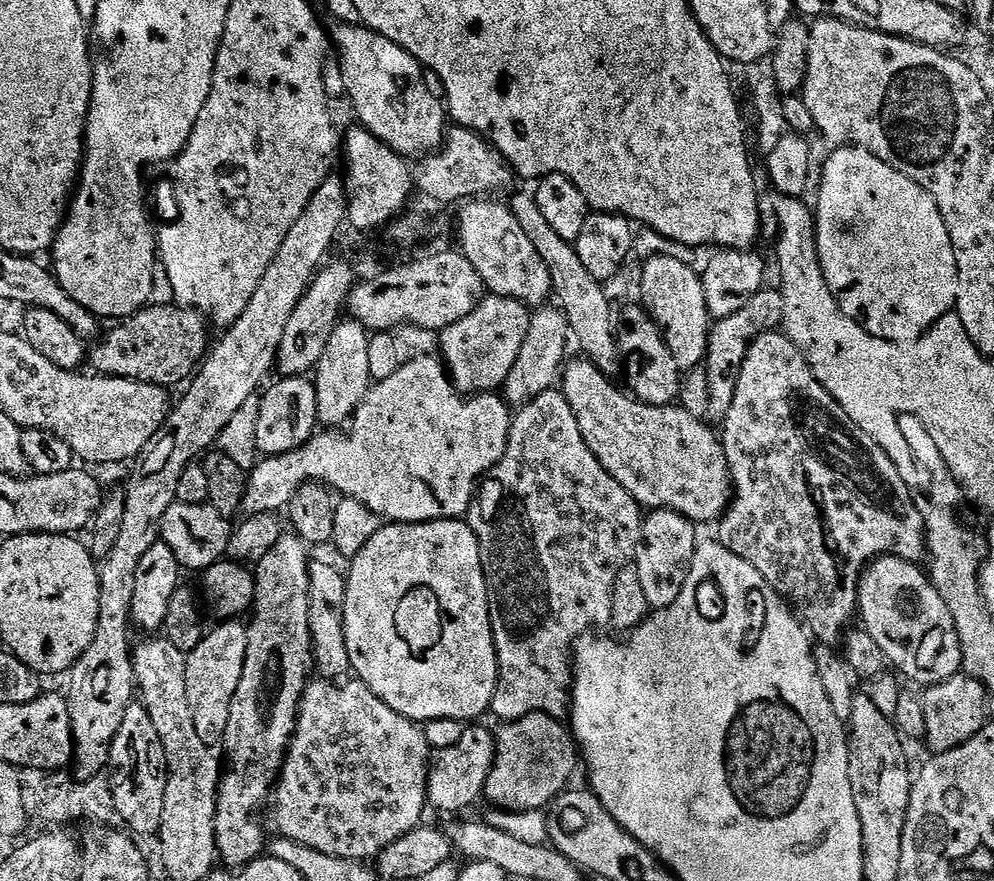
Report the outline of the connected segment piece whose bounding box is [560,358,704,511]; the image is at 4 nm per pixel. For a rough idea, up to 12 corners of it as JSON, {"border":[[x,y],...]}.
{"border":[[588,359],[560,390],[599,464],[648,510],[688,476],[692,428],[634,406]]}

